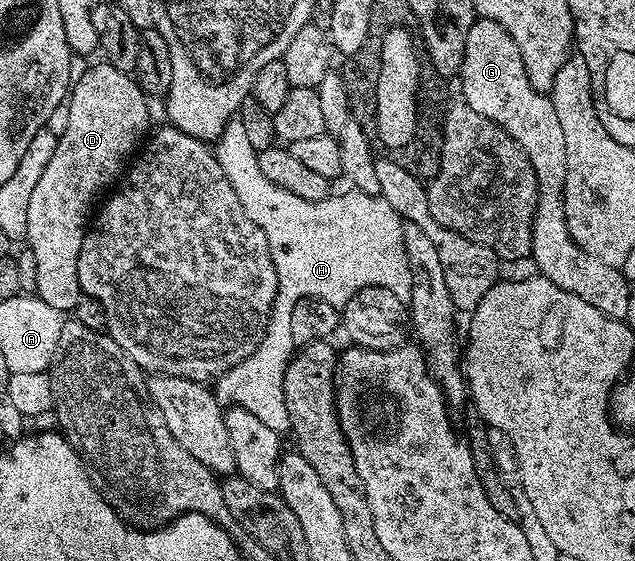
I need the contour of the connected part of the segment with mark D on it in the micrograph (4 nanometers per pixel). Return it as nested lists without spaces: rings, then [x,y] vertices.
[[[92,64],[77,85],[70,88],[65,102],[68,107],[67,118],[57,133],[59,142],[45,171],[41,171],[41,179],[37,179],[37,187],[33,187],[33,195],[29,199],[29,223],[25,241],[37,259],[35,293],[45,303],[49,303],[49,307],[64,311],[74,310],[81,296],[77,259],[81,255],[83,237],[89,228],[89,218],[100,200],[99,192],[107,188],[110,190],[122,178],[137,146],[148,136],[153,125],[147,109],[149,99],[139,88],[134,76],[117,71],[117,67],[109,64],[98,64]]]

